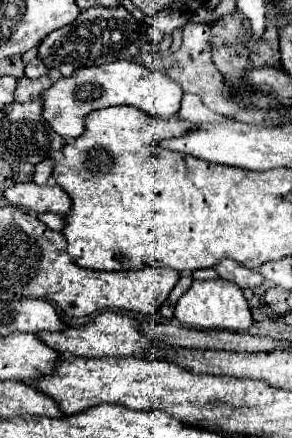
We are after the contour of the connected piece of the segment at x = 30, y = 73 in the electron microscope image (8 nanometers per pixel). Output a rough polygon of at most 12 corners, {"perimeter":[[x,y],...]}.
{"perimeter":[[38,56],[26,64],[26,76],[38,78],[48,72]]}

